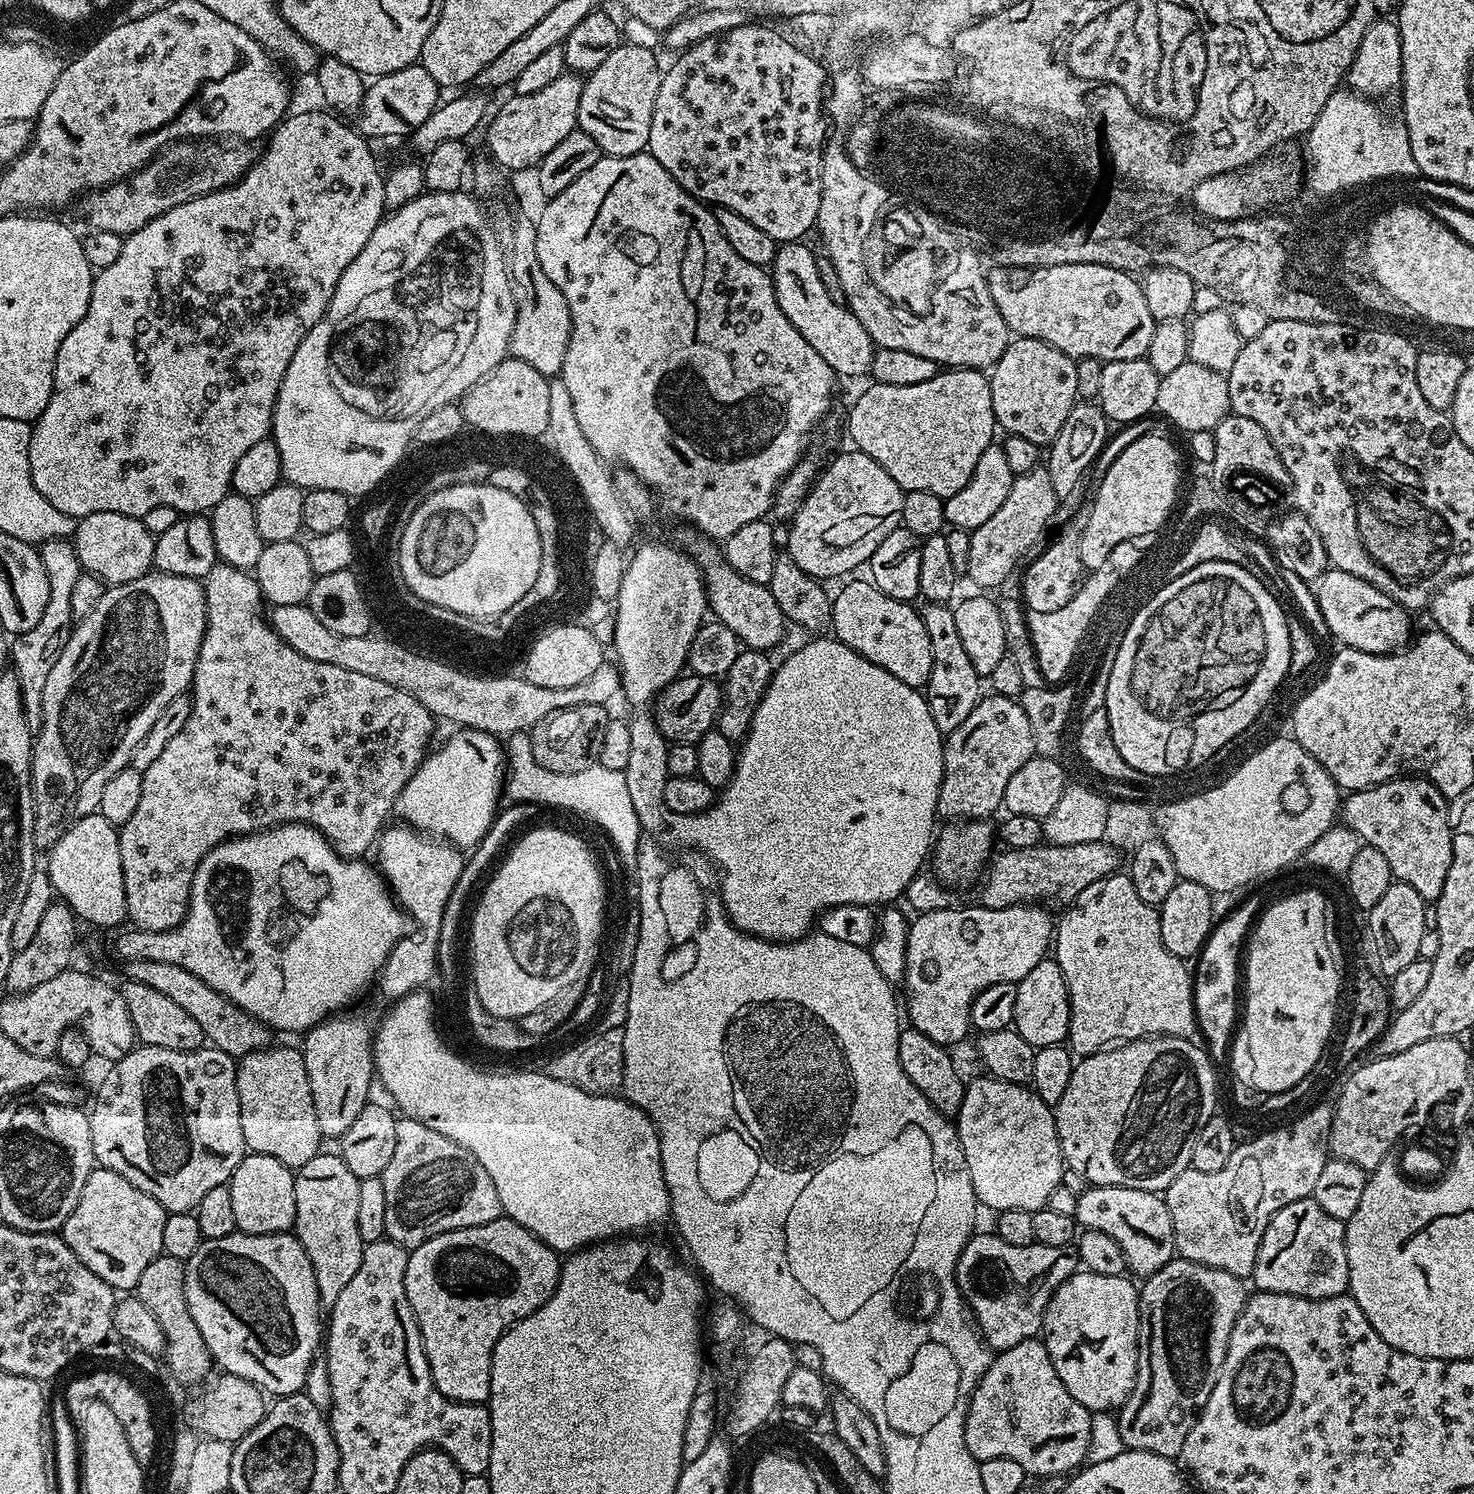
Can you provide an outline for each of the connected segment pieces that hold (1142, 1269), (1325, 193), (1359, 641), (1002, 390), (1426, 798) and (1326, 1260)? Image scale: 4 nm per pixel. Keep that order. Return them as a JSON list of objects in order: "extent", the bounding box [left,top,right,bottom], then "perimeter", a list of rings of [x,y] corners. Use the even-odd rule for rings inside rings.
[{"extent":[1076,1186,1176,1278],"perimeter":[[[1091,1186],[1076,1198],[1076,1223],[1081,1229],[1102,1230],[1110,1234],[1123,1250],[1129,1269],[1147,1278],[1174,1258],[1176,1239],[1174,1226],[1170,1222],[1170,1210],[1163,1195],[1158,1192],[1134,1190],[1126,1186]]]},{"extent":[1300,88,1418,200],"perimeter":[[[1344,88],[1332,92],[1330,98],[1326,100],[1326,104],[1323,106],[1321,113],[1318,114],[1318,118],[1315,119],[1314,126],[1311,127],[1310,131],[1307,132],[1304,138],[1304,142],[1306,142],[1306,146],[1308,148],[1308,154],[1314,164],[1312,169],[1309,167],[1305,171],[1303,184],[1300,190],[1300,195],[1303,199],[1308,198],[1310,200],[1318,200],[1320,198],[1328,198],[1332,194],[1336,194],[1350,188],[1352,189],[1348,191],[1356,190],[1360,187],[1383,181],[1385,180],[1384,178],[1388,178],[1390,176],[1398,175],[1415,177],[1418,174],[1417,162],[1414,161],[1414,154],[1411,153],[1410,149],[1410,140],[1407,128],[1401,121],[1398,121],[1397,119],[1394,121],[1388,115],[1384,114],[1375,104],[1377,103],[1373,99],[1370,99],[1369,97],[1361,97],[1357,93]]]},{"extent":[1314,566,1413,652],"perimeter":[[[1335,566],[1315,581],[1314,595],[1322,610],[1328,632],[1336,635],[1341,645],[1363,652],[1395,652],[1413,639],[1412,620],[1408,608],[1370,582]]]},{"extent":[990,336,1078,446],"perimeter":[[[1021,336],[1013,339],[1008,349],[998,358],[998,362],[990,369],[992,385],[992,405],[996,415],[996,423],[1009,436],[1027,438],[1030,442],[1041,446],[1051,445],[1052,439],[1062,430],[1070,410],[1078,403],[1078,370],[1076,361],[1067,356],[1053,344]]]},{"extent":[1342,774,1454,902],"perimeter":[[[1404,774],[1384,784],[1375,784],[1372,788],[1363,788],[1360,792],[1351,793],[1342,804],[1342,820],[1353,832],[1360,835],[1361,841],[1382,852],[1389,863],[1393,877],[1399,883],[1414,886],[1422,894],[1425,902],[1435,902],[1446,886],[1446,874],[1450,874],[1452,861],[1452,838],[1454,831],[1448,821],[1449,801],[1429,780],[1415,774]]]},{"extent":[1251,1198,1348,1300],"perimeter":[[[1311,1198],[1290,1202],[1266,1226],[1258,1246],[1258,1258],[1251,1274],[1256,1288],[1311,1300],[1325,1300],[1348,1292],[1348,1263],[1344,1241],[1345,1221],[1330,1218]]]}]

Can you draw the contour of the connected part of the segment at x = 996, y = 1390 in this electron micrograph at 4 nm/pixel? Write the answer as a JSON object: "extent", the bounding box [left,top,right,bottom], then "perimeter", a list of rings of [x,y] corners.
{"extent":[964,1338,1094,1477],"perimeter":[[[1033,1338],[1003,1349],[977,1379],[976,1388],[968,1397],[964,1437],[966,1450],[970,1450],[978,1462],[990,1458],[1014,1458],[1029,1477],[1060,1476],[1063,1472],[1075,1473],[1087,1459],[1088,1447],[1094,1438],[1094,1416],[1082,1402],[1078,1402],[1078,1398],[1074,1398],[1074,1394],[1070,1394],[1070,1390],[1066,1390],[1066,1386],[1062,1386],[1062,1378],[1058,1378],[1058,1370],[1054,1370],[1054,1362],[1050,1362],[1043,1339]]]}

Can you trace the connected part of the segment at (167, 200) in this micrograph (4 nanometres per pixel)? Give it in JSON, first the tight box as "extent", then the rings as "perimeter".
{"extent":[88,142,254,236],"perimeter":[[[176,142],[159,157],[160,169],[155,172],[152,166],[145,166],[135,173],[127,182],[117,182],[99,193],[100,201],[88,208],[88,228],[97,232],[113,232],[119,236],[127,236],[130,232],[137,232],[142,226],[149,224],[155,216],[173,208],[175,204],[183,204],[185,200],[202,196],[205,192],[214,192],[217,188],[227,188],[235,184],[254,163],[251,147],[215,148],[215,143],[208,142],[205,148],[187,148],[187,143]]]}

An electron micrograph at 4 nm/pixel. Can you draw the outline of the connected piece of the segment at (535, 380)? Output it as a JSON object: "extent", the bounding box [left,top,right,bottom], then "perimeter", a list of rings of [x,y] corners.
{"extent":[462,358,549,432],"perimeter":[[[509,358],[492,371],[487,380],[481,380],[462,400],[464,419],[468,424],[480,424],[480,428],[492,432],[540,432],[548,421],[549,377],[538,374],[534,366]]]}

